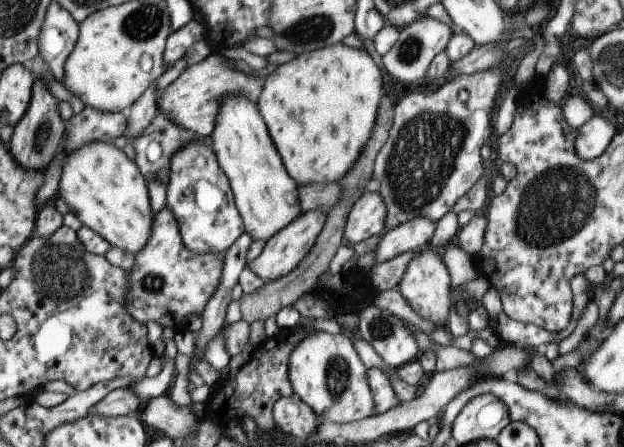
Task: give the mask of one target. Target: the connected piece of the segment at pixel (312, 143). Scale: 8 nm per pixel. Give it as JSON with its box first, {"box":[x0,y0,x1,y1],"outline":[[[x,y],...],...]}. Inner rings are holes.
{"box":[258,40,383,186],"outline":[[[348,40],[297,54],[291,61],[281,64],[265,79],[258,108],[291,179],[298,186],[330,184],[340,182],[357,163],[363,146],[371,139],[369,135],[373,135],[383,96],[381,69],[369,52],[361,51],[354,40]]]}

